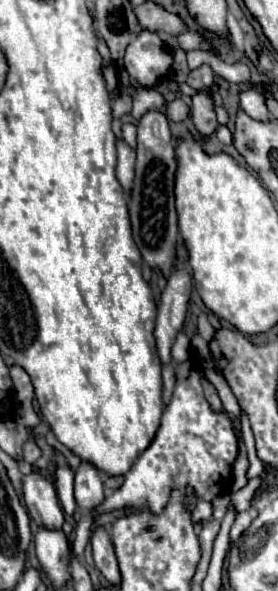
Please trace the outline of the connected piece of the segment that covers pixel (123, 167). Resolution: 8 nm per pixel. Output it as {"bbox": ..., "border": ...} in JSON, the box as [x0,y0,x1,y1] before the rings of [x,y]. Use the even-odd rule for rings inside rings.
{"bbox":[117,142,135,196],"border":[[[117,142],[117,154],[119,154],[119,162],[117,162],[117,180],[121,182],[125,194],[129,196],[129,190],[133,188],[133,166],[135,166],[135,152],[125,144],[125,142]]]}

